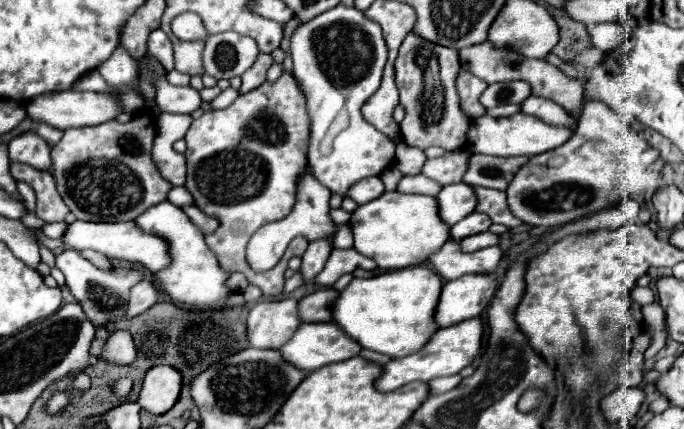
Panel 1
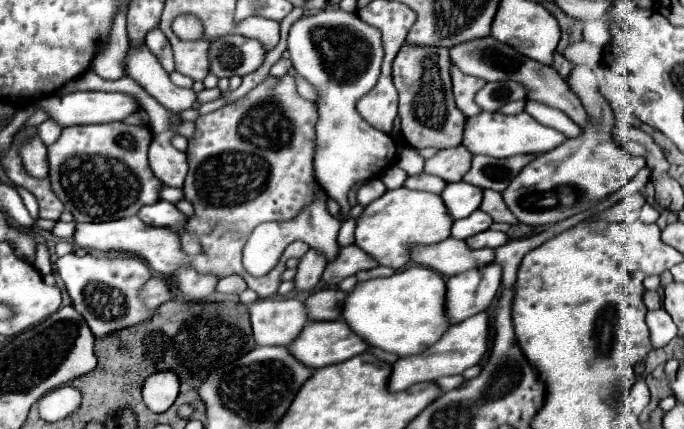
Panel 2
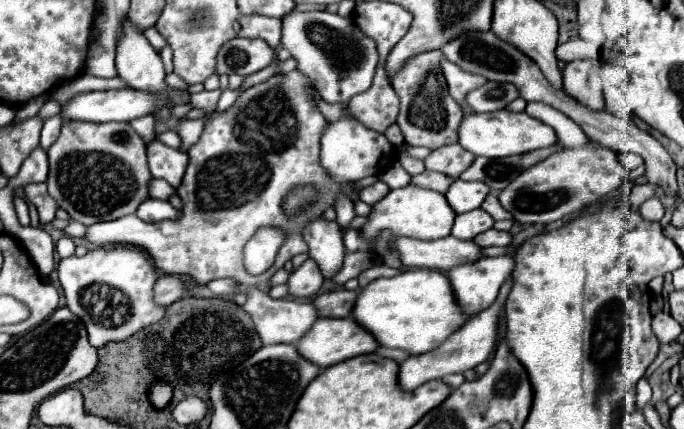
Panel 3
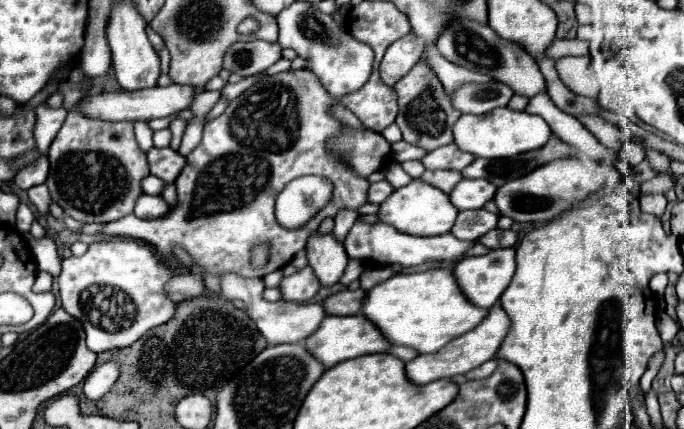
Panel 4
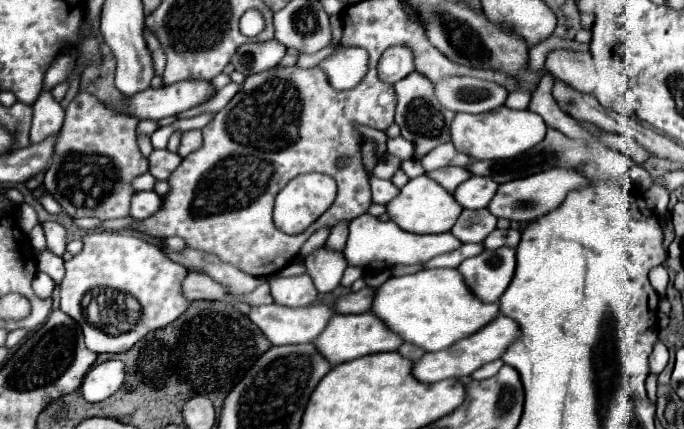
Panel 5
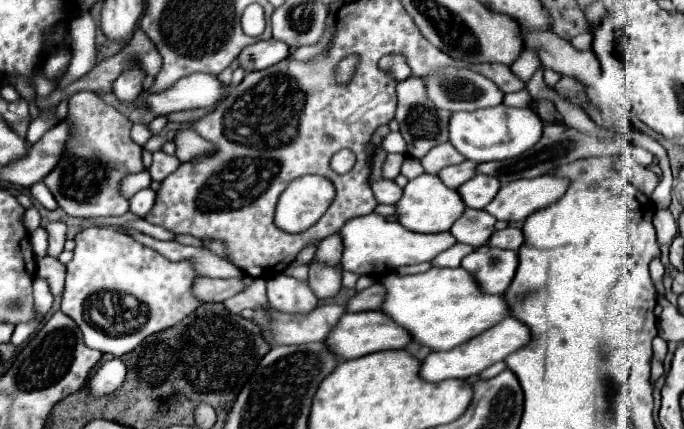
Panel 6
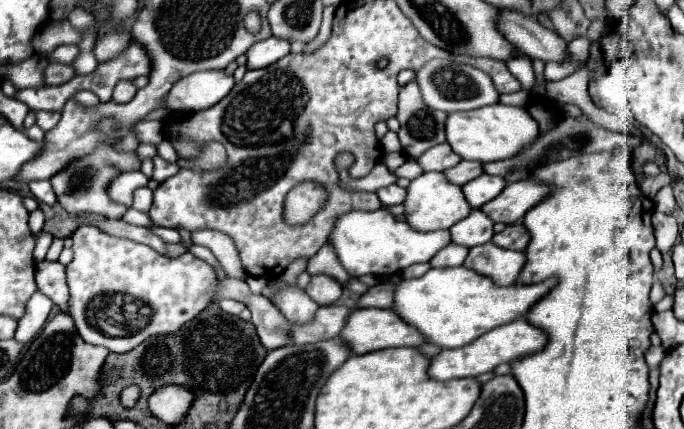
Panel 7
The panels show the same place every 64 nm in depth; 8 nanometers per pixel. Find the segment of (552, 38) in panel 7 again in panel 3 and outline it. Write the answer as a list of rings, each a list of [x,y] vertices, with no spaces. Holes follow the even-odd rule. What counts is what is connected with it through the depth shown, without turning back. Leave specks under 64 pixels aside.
[[[576,60],[576,62],[568,62],[564,72],[564,90],[576,98],[580,104],[602,112],[604,110],[604,96],[602,96],[602,84],[600,78],[596,74],[596,70],[584,62],[584,60]]]

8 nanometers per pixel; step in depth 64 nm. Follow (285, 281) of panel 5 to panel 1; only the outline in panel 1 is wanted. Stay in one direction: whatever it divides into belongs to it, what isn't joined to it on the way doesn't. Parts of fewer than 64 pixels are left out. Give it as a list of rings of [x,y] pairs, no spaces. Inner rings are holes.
[[[334,234],[324,236],[324,240],[310,242],[308,250],[302,256],[302,266],[300,266],[304,282],[310,282],[324,268],[326,260],[328,260],[328,256],[332,252],[332,240],[334,240]]]

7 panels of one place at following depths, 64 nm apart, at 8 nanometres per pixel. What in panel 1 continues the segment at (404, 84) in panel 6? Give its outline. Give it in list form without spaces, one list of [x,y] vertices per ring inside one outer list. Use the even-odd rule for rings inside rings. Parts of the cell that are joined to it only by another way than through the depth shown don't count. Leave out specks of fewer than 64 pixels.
[[[410,32],[404,38],[396,58],[396,84],[400,90],[400,104],[406,108],[400,132],[408,146],[416,146],[420,150],[440,146],[448,152],[454,152],[456,146],[466,146],[470,118],[460,110],[460,96],[456,88],[458,74],[460,56],[456,50],[432,44],[416,36],[416,32]]]

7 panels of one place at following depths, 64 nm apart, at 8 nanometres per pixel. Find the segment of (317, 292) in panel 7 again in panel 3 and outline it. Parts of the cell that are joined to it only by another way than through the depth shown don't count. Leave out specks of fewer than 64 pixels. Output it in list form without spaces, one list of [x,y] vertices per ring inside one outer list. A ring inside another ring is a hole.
[[[320,216],[316,220],[310,220],[300,234],[304,236],[304,242],[310,248],[310,256],[318,262],[324,278],[336,274],[346,254],[340,226],[334,220],[330,222],[324,216]]]

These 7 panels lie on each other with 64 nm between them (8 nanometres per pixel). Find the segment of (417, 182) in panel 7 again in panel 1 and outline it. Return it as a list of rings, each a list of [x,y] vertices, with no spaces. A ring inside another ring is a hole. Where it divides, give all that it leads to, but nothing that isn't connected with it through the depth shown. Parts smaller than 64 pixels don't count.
[[[384,192],[380,198],[358,206],[348,226],[354,234],[354,248],[372,258],[382,270],[400,270],[428,262],[428,256],[436,254],[450,236],[450,226],[438,216],[438,202],[432,196]]]

